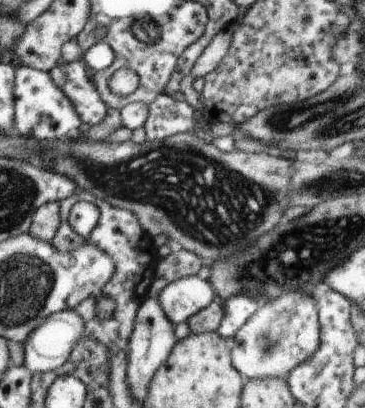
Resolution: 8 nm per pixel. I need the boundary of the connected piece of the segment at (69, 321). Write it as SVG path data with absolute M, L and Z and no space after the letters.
M67 309L59 311L56 314L50 315L46 322L30 334L24 343L26 366L32 373L48 373L55 371L63 372L65 363L70 359L72 351L77 346L77 343L84 339L84 331L86 323L84 319L76 313L76 310Z

